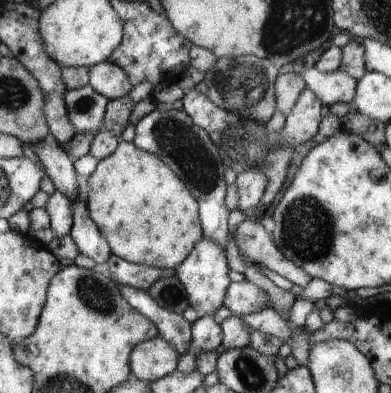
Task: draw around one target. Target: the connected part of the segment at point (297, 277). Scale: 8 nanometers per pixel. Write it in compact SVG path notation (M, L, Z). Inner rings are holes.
M253 219L241 222L235 230L234 240L240 252L251 259L251 263L267 267L299 287L304 288L311 283L313 278L281 253L273 241L272 233L261 223Z

